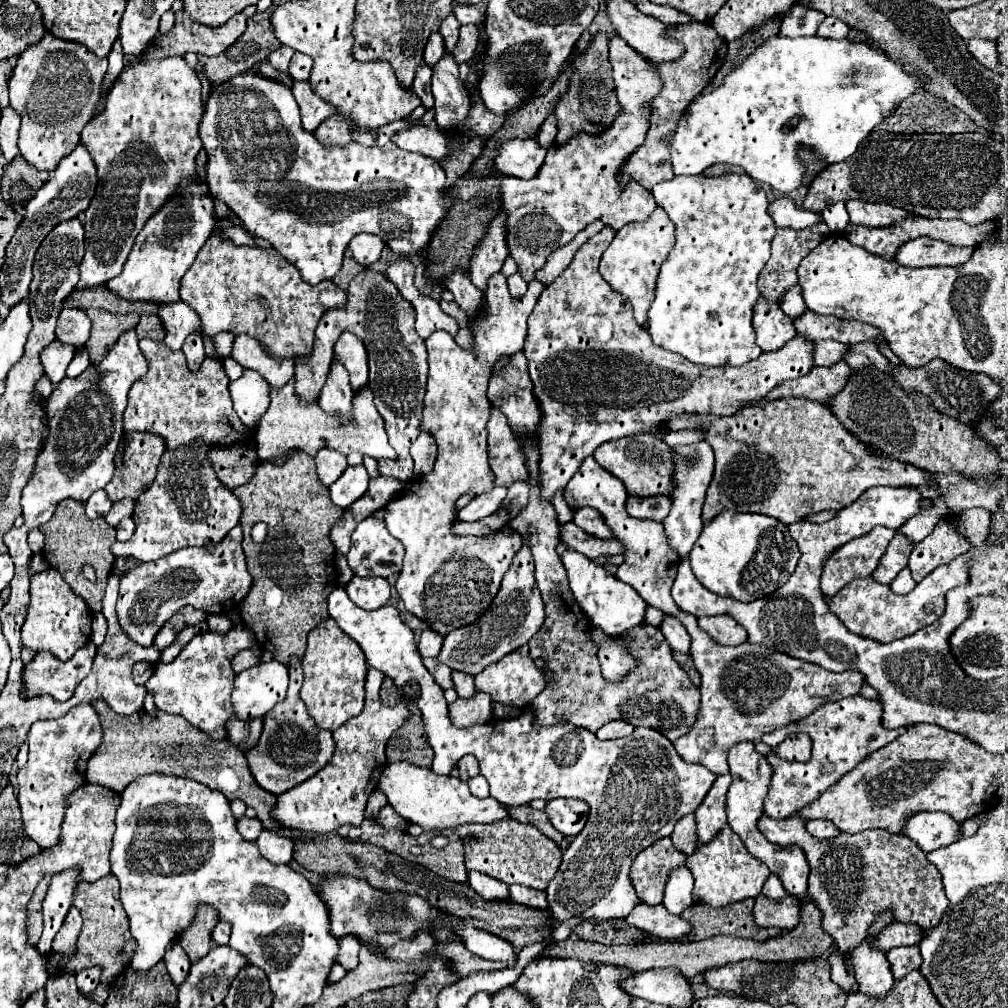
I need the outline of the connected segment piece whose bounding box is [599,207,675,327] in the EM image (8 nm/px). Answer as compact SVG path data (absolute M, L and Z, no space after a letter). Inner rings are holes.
M661 207L655 209L655 213L643 221L643 223L629 223L623 229L617 231L615 239L607 247L607 251L601 257L601 267L599 273L603 279L625 299L633 305L635 309L635 321L645 327L647 311L655 299L655 289L657 289L657 271L661 269L661 263L665 261L665 255L673 251L675 235L673 235L673 221L661 211Z

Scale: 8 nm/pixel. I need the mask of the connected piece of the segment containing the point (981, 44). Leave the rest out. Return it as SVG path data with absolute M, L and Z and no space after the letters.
M969 39L967 45L969 53L987 69L995 69L999 63L999 51L997 51L997 43L989 41L989 39Z

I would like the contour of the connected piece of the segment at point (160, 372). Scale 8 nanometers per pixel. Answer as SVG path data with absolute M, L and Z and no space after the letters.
M141 339L139 347L149 361L149 371L133 383L129 389L129 403L123 413L123 431L157 433L165 439L169 451L179 445L201 439L203 433L223 433L219 443L211 445L245 445L255 437L255 427L245 427L233 411L233 399L229 395L229 379L219 359L207 357L199 371L189 371L183 351L171 351L165 343Z

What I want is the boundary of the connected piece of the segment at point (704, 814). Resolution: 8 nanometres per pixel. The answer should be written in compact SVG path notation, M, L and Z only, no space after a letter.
M729 775L717 777L711 791L705 795L703 803L695 811L699 847L703 847L705 843L711 843L717 837L717 833L729 825L727 813L725 813L725 795L729 785L731 785Z

